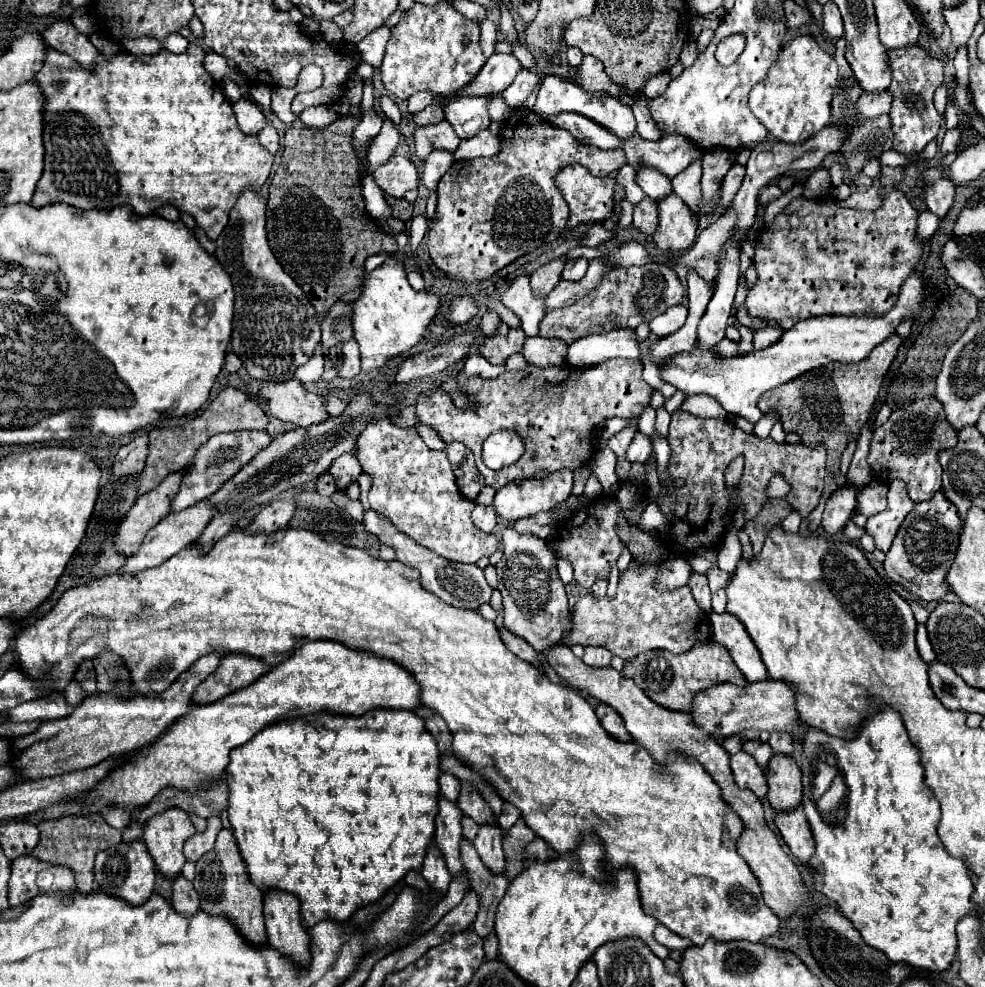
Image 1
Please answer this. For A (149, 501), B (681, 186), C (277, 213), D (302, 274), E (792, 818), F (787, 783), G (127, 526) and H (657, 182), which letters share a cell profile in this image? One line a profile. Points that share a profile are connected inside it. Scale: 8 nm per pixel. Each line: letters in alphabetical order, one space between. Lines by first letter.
A G
B
C D
E
F
H

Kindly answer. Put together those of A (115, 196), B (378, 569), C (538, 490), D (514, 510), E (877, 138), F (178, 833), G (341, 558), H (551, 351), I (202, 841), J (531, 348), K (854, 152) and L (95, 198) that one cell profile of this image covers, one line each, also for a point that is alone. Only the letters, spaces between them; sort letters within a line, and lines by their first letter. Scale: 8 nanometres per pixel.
A L
B G
C D
E K
F
H J
I

